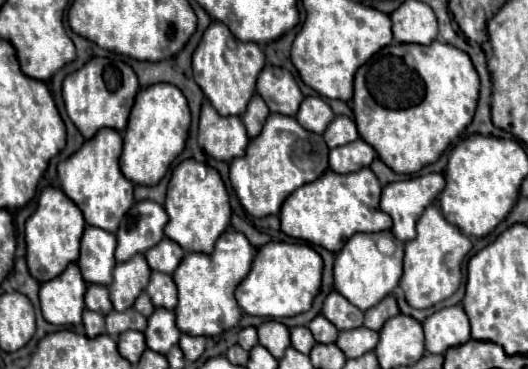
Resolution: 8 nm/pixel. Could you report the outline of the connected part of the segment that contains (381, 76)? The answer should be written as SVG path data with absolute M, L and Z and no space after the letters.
M433 41L429 45L419 43L391 43L377 51L355 73L353 113L357 129L363 141L369 141L379 153L381 161L395 173L415 173L421 167L439 159L439 155L451 145L461 131L471 123L479 99L479 77L467 53L461 49Z

